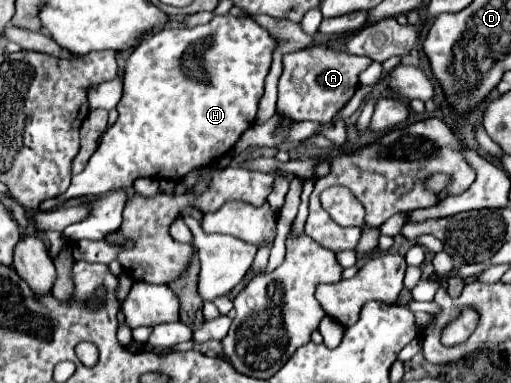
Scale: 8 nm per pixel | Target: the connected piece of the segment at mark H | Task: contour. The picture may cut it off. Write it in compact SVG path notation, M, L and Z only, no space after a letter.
M213 16L211 22L195 28L165 28L151 38L145 38L139 48L127 58L123 74L123 98L117 104L119 118L103 134L97 152L87 162L85 170L73 176L65 194L41 204L41 210L51 210L71 198L103 196L107 192L127 188L135 178L163 178L177 182L195 168L205 168L227 154L239 136L253 126L257 104L263 96L265 76L271 66L275 40L249 16Z

